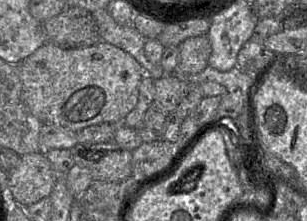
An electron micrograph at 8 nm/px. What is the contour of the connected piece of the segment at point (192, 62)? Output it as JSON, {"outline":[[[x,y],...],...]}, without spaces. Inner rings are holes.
{"outline":[[[207,34],[187,38],[179,45],[179,48],[179,63],[175,72],[177,75],[192,76],[208,66],[211,43]]]}

